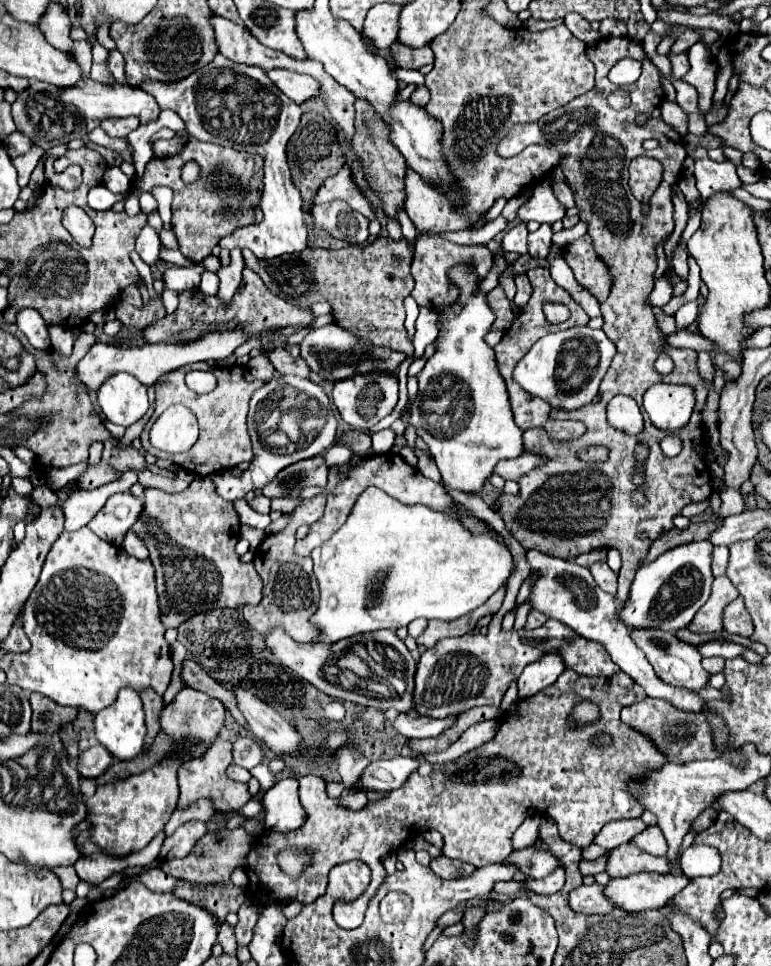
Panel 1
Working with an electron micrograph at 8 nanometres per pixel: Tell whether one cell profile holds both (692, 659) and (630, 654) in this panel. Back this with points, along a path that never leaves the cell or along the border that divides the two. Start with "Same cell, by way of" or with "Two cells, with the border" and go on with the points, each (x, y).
Two cells, with the border (629, 630), (630, 638), (636, 643), (636, 646), (642, 649), (648, 662), (652, 664), (656, 676), (666, 684), (672, 685)

